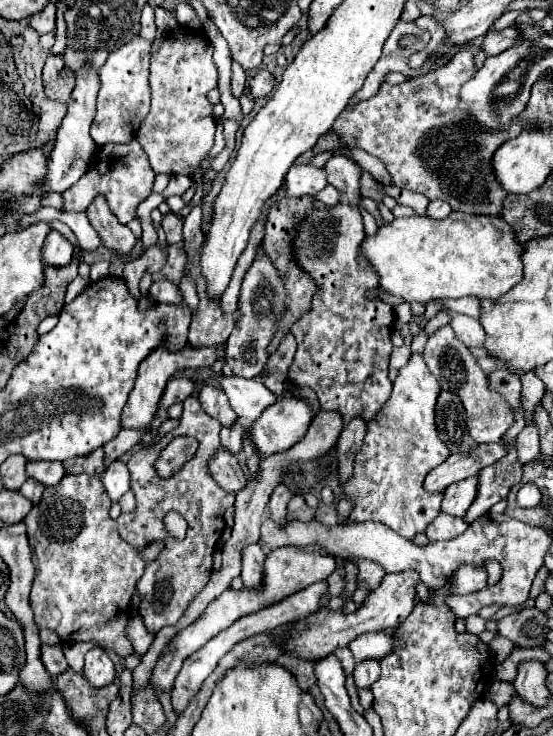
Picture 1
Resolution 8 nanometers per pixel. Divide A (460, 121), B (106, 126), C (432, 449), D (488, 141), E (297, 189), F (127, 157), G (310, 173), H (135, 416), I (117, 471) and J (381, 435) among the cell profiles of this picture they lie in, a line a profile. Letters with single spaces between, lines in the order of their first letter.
A D
B
C J
E G
F
H
I

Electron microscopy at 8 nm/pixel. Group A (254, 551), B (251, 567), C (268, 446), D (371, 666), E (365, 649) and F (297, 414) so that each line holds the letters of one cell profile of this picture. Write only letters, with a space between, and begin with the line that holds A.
A B
C F
D
E

